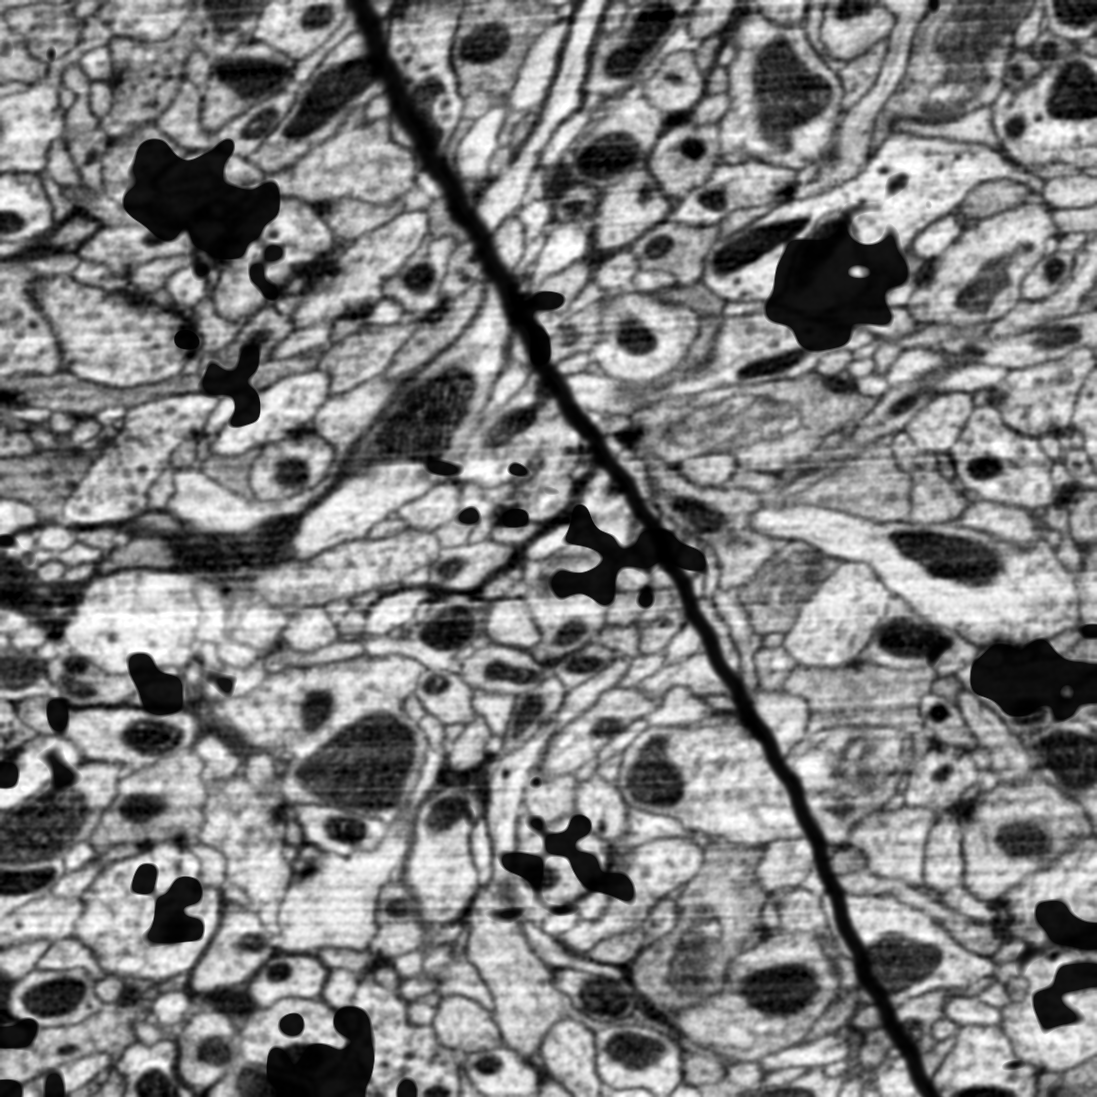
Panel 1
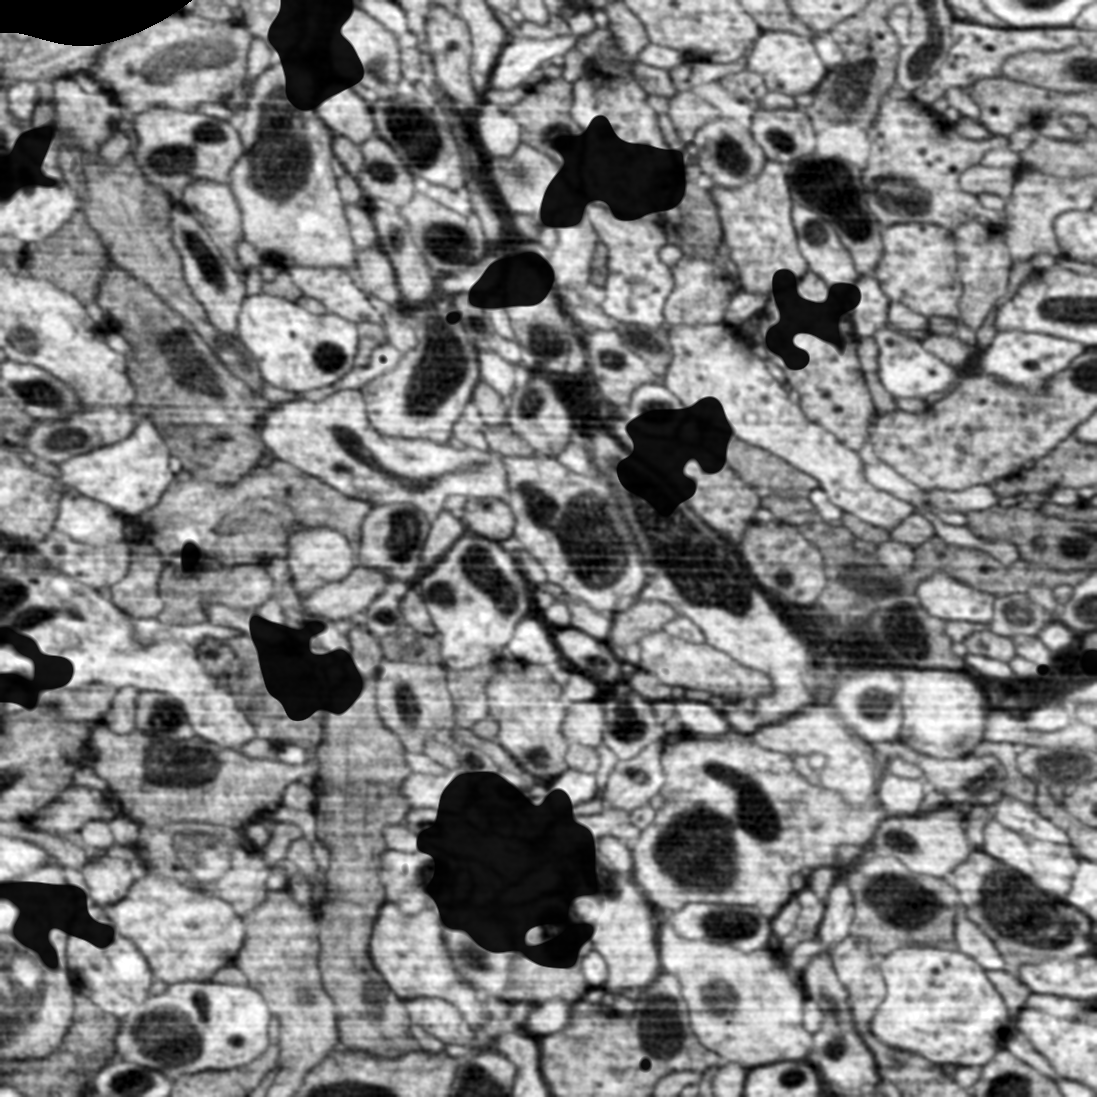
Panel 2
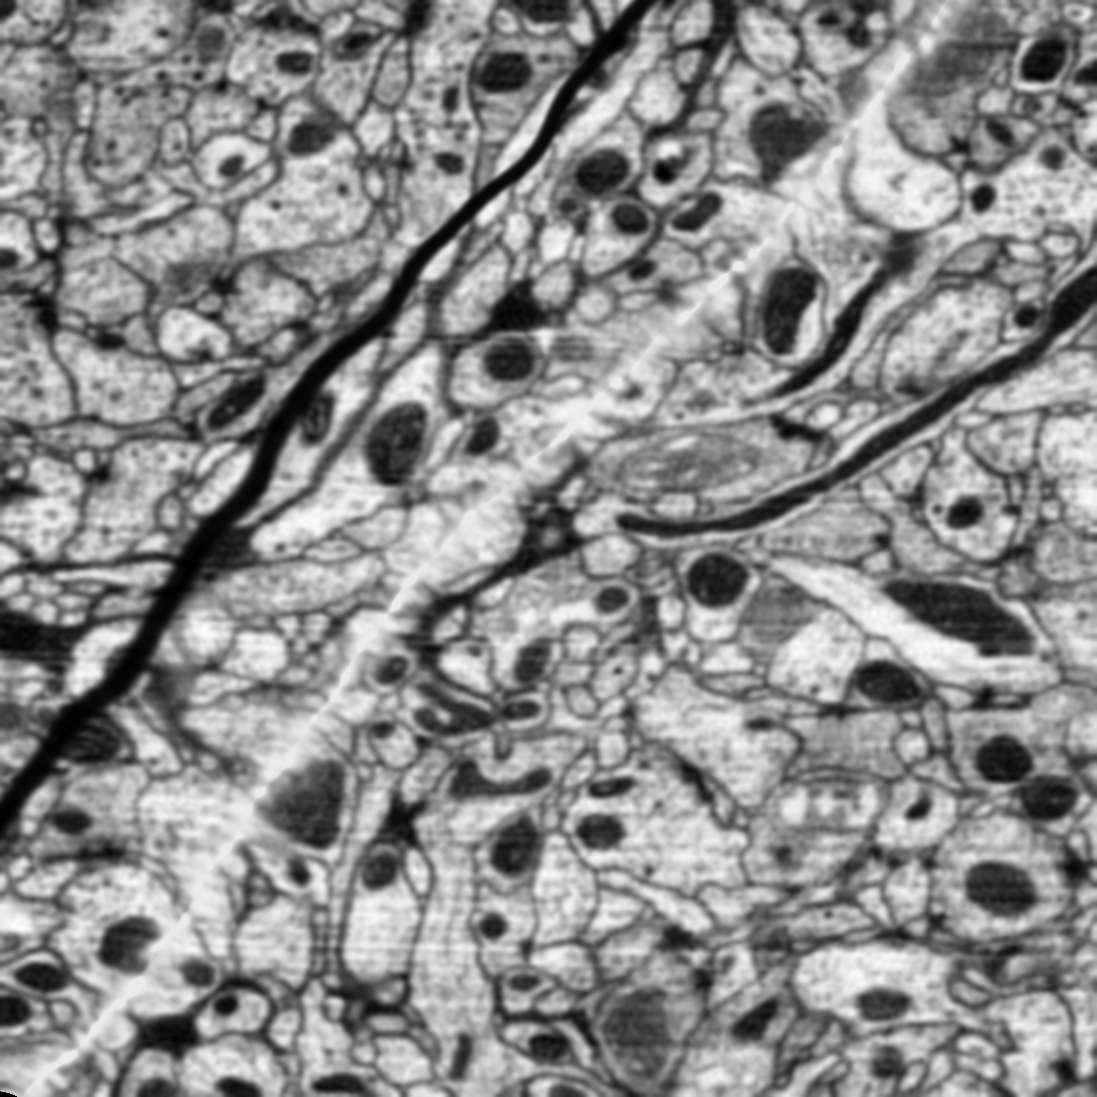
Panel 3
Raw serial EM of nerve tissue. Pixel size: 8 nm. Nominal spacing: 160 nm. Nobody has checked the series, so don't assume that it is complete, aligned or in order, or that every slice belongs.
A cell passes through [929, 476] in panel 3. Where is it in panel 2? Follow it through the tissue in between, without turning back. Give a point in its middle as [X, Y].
[99, 568]

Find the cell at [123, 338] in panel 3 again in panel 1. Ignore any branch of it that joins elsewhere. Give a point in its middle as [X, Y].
[150, 278]

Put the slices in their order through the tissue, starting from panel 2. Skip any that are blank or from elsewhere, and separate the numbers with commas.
2, 1, 3

